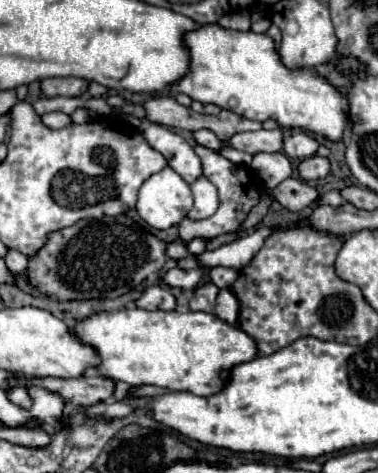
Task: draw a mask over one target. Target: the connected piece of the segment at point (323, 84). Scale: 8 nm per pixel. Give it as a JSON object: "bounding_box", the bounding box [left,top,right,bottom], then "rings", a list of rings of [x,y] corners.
{"bounding_box":[171,25,351,141],"rings":[[[201,25],[199,29],[187,31],[183,35],[183,43],[189,51],[189,71],[171,85],[171,91],[179,91],[189,95],[193,101],[199,103],[213,103],[221,109],[235,111],[247,119],[265,121],[275,119],[281,127],[297,127],[297,129],[309,129],[317,135],[323,135],[331,141],[339,141],[343,137],[343,131],[351,127],[347,119],[347,97],[339,93],[333,85],[329,85],[323,77],[319,77],[311,69],[293,69],[289,71],[275,51],[273,39],[267,35],[257,35],[253,31],[233,31],[225,29],[221,25]]]}

